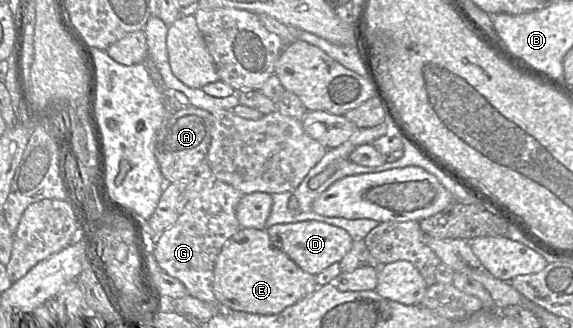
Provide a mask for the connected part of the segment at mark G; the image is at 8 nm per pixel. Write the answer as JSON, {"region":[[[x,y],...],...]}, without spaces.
{"region":[[[215,180],[187,202],[174,226],[162,233],[155,244],[153,256],[160,268],[179,280],[188,294],[200,301],[217,305],[212,288],[214,265],[224,243],[241,228],[236,217],[236,207],[242,196],[240,191],[229,184]]]}

